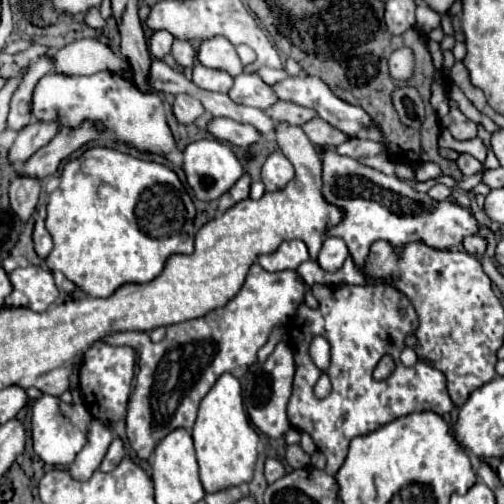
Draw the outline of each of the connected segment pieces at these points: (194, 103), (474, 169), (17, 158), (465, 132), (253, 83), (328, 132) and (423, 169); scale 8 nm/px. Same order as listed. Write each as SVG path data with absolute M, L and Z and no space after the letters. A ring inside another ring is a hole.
M177 94L175 102L173 102L173 114L179 120L179 124L189 126L205 114L205 108L197 98L187 96L187 94Z
M459 154L457 164L459 164L459 168L461 168L461 172L465 176L473 176L473 174L477 174L483 168L483 164L477 158L473 158L471 154Z
M35 122L25 126L9 150L9 162L21 164L29 160L41 146L47 146L57 134L57 122Z
M451 108L451 112L441 118L443 128L447 128L455 140L471 140L477 136L477 124L467 120L459 108Z
M241 74L235 78L233 88L229 90L229 98L243 106L255 106L259 110L267 110L279 98L273 88L265 84L257 74Z
M315 116L309 122L305 122L305 126L301 126L301 128L309 136L309 140L313 144L321 146L321 148L329 148L329 144L331 144L331 148L335 148L335 146L339 146L341 142L347 140L347 136L341 130L333 128L329 122L321 120L319 116ZM329 138L331 138L331 142L329 142Z
M427 162L427 164L419 164L419 166L415 168L415 178L417 178L419 182L425 182L425 180L431 180L431 178L437 178L437 176L441 176L441 170L439 170L437 164Z

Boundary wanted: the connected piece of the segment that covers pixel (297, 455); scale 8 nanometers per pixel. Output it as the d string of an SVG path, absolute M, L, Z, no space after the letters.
M287 446L287 452L285 452L285 460L291 468L305 468L305 466L311 466L311 458L309 454L299 446Z

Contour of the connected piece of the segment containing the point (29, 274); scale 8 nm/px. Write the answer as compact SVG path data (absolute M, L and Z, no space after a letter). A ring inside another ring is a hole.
M41 266L17 268L9 274L13 292L5 298L9 308L31 308L35 312L47 310L59 296L53 274Z

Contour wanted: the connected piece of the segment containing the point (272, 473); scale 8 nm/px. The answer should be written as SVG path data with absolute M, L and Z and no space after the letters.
M267 458L265 460L265 478L269 484L273 484L277 478L283 478L285 476L285 466L275 460L275 458Z

